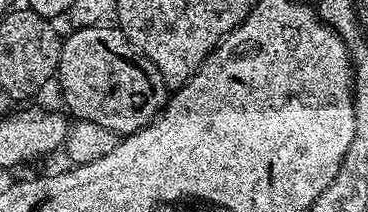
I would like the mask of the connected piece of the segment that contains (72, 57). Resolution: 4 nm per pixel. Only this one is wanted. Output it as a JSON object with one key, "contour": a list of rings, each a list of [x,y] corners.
{"contour":[[[117,25],[74,28],[69,32],[71,34],[67,33],[62,39],[56,75],[56,83],[58,82],[59,88],[62,89],[62,98],[66,101],[65,109],[75,119],[87,118],[92,120],[92,124],[101,124],[119,136],[134,134],[148,125],[166,105],[168,97],[168,87],[156,64],[152,64],[148,56],[144,56],[137,46],[133,46],[126,39]]]}

